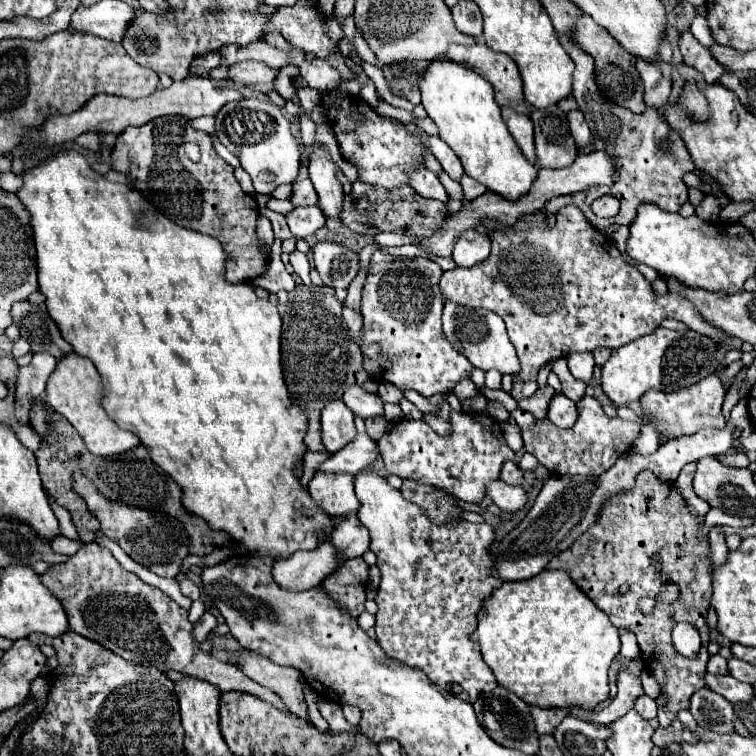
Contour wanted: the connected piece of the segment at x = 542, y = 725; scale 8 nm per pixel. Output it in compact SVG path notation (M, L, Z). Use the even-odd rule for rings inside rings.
M530 707L530 709L538 733L552 735L554 729L562 723L562 719L568 717L568 709L540 709L540 707Z

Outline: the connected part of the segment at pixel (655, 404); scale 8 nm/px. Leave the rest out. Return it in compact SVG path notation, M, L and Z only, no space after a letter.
M716 375L704 377L696 385L688 389L678 389L674 393L662 393L662 391L648 391L640 399L644 417L658 429L660 437L664 439L676 439L682 435L694 435L702 427L724 427L726 419L722 415L722 401L724 401L724 387Z

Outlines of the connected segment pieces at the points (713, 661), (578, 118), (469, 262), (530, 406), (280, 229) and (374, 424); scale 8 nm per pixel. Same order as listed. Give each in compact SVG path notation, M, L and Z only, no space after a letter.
M712 655L710 661L708 661L708 671L714 673L714 675L724 675L724 673L728 673L728 669L726 669L726 659L720 657L720 655Z
M578 109L576 111L570 111L568 113L568 123L570 123L570 131L572 131L574 139L576 139L576 145L580 149L586 147L586 145L590 145L592 135L590 135L590 129L588 129L588 123L586 123L582 111L578 111Z
M468 229L468 233L462 233L458 243L454 245L452 259L458 267L474 267L482 263L490 255L490 237L482 235L474 229Z
M549 385L540 387L530 399L518 401L518 407L524 409L524 411L530 411L536 419L544 419L546 413L548 413L548 403L550 403L550 399L554 397L554 393L556 393L556 391Z
M262 207L262 209L260 209L260 213L262 213L262 215L266 215L266 217L270 219L270 223L272 223L272 229L274 229L274 235L276 235L276 239L284 241L284 239L292 239L292 237L294 237L294 235L290 233L290 229L288 229L288 223L286 223L286 217L284 217L282 213L270 211L268 207Z
M372 417L372 419L366 419L366 433L378 441L382 437L384 431L388 431L392 425L384 419L384 417Z

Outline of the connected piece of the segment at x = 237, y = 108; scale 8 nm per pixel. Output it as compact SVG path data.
M254 99L230 101L220 109L220 113L216 113L214 119L216 119L216 137L228 147L230 153L234 153L238 157L240 167L252 177L256 193L270 195L278 185L292 183L296 179L298 169L300 169L300 147L290 131L290 121L282 115L280 107L260 101L260 99L256 99L256 103L254 103Z

